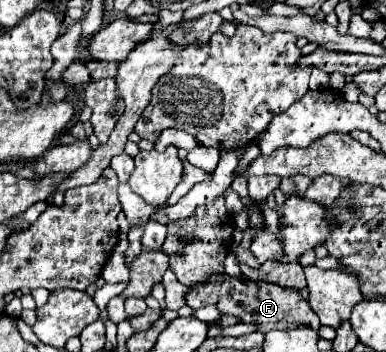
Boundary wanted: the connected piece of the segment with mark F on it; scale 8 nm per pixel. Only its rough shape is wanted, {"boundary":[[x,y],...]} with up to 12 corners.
{"boundary":[[211,273],[185,295],[189,307],[261,333],[309,327],[319,317],[299,289]]}

